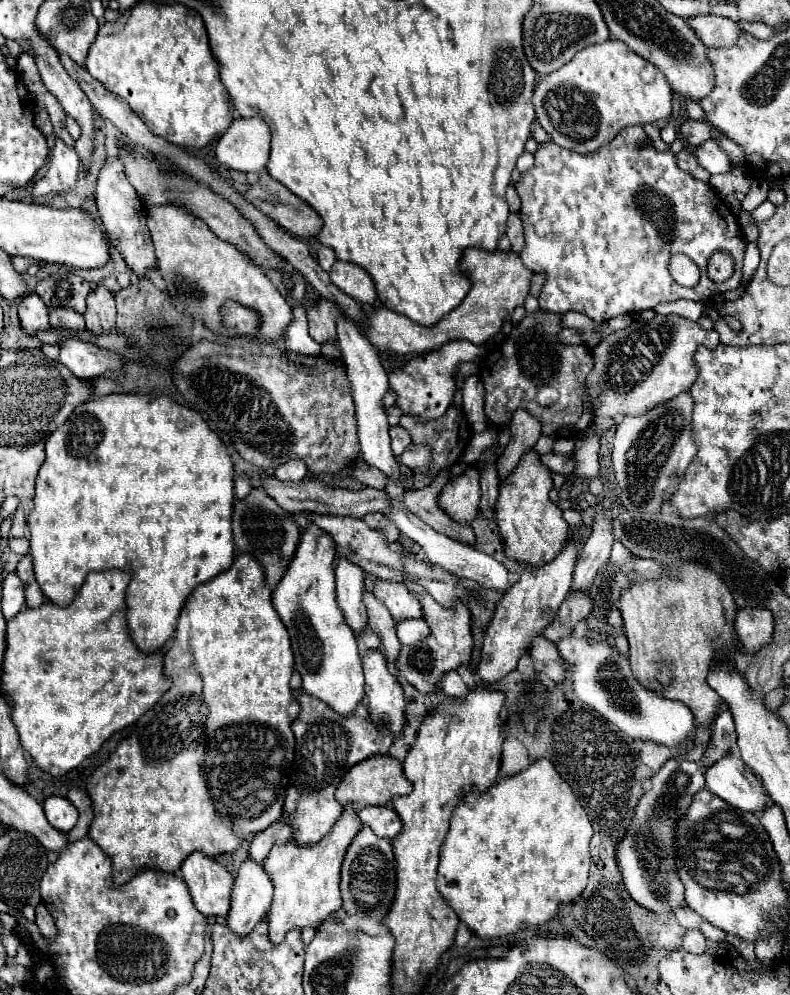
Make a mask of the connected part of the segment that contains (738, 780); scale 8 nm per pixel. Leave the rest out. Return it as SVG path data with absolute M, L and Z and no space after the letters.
M726 753L706 771L706 787L736 809L760 813L766 807L764 787L734 753Z

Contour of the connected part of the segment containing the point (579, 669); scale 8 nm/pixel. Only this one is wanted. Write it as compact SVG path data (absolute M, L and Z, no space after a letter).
M570 635L566 639L562 639L558 643L558 651L566 663L566 669L574 681L574 695L588 703L590 707L594 707L604 719L608 719L612 725L616 725L620 731L624 731L626 735L634 737L634 739L652 739L656 743L664 743L668 747L688 747L690 743L690 733L694 731L694 717L690 713L690 709L680 703L680 701L672 701L666 699L664 695L658 695L656 691L648 691L630 671L630 663L626 655L620 655L614 647L610 647L608 643L602 641L588 641L586 637L576 637Z

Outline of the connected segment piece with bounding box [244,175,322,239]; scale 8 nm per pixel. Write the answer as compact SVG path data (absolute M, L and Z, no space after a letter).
M270 175L250 183L244 191L244 199L296 237L314 237L322 227L320 215Z

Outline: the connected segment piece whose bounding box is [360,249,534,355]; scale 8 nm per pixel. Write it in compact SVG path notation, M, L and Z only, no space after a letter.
M466 249L460 267L472 279L472 291L464 297L464 301L456 307L456 311L450 311L434 327L422 327L386 307L374 309L372 313L366 313L368 331L360 327L364 335L370 339L370 343L380 351L392 351L398 355L418 355L424 351L438 349L444 343L456 339L468 339L474 345L482 345L490 337L494 337L504 325L504 321L512 317L514 309L518 305L524 305L534 273L528 267L524 267L520 255L516 255L514 251L498 251L498 249L496 251Z

